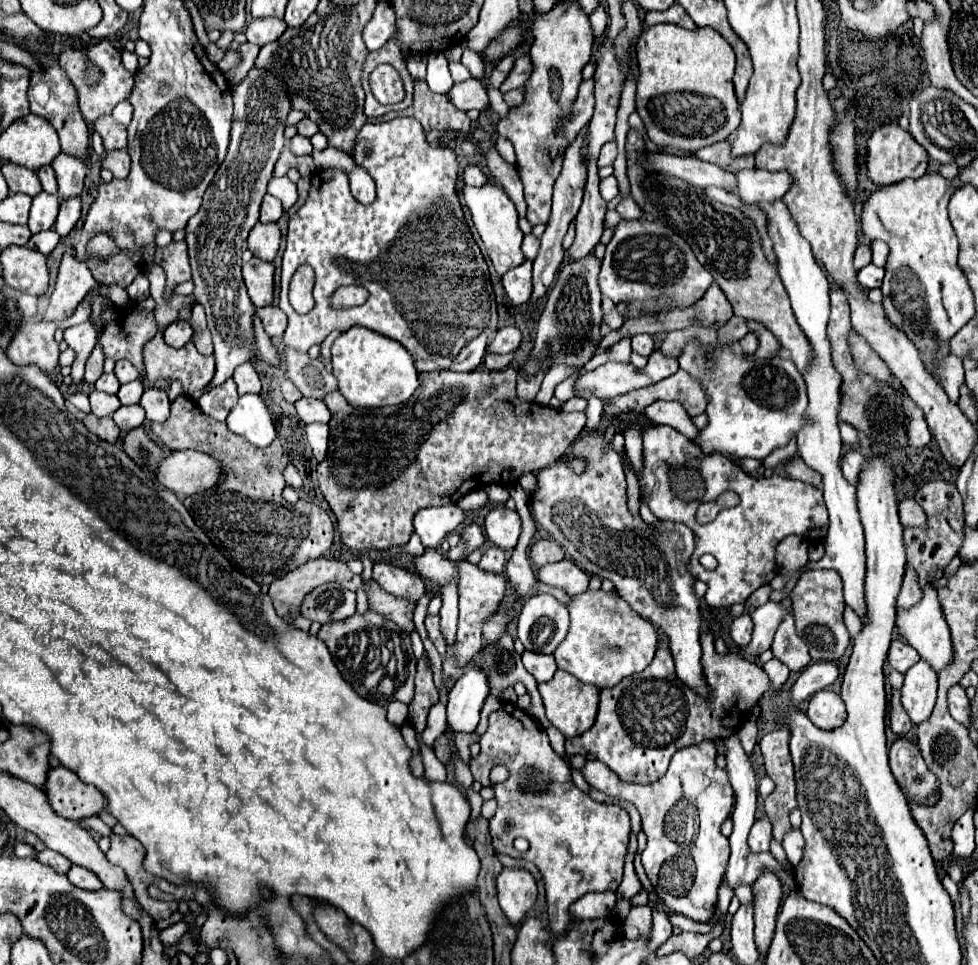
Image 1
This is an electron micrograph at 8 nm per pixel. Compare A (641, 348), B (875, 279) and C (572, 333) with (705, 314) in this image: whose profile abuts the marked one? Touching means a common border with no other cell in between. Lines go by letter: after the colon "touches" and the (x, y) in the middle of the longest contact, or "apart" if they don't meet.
A: touches (644, 332)
B: apart
C: touches (599, 341)

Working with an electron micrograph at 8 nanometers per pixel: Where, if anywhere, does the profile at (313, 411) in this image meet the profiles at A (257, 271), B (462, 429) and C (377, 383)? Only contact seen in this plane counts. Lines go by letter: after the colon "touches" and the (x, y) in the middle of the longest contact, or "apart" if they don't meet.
A: apart
B: touches (328, 409)
C: apart

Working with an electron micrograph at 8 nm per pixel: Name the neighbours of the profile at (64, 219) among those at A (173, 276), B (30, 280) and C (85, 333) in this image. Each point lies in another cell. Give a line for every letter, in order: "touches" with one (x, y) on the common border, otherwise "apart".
A: apart
B: apart
C: apart

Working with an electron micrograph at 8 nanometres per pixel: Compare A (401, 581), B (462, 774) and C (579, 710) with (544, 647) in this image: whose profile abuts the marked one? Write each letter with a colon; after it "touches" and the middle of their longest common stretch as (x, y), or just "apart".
A: apart
B: apart
C: apart

